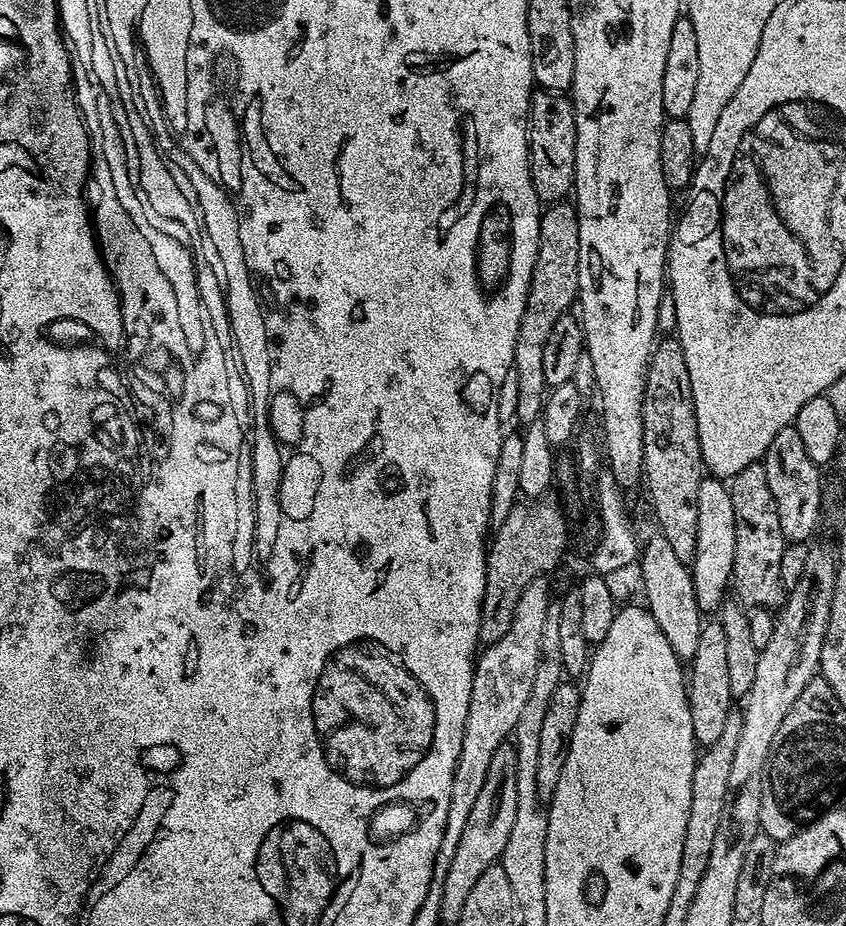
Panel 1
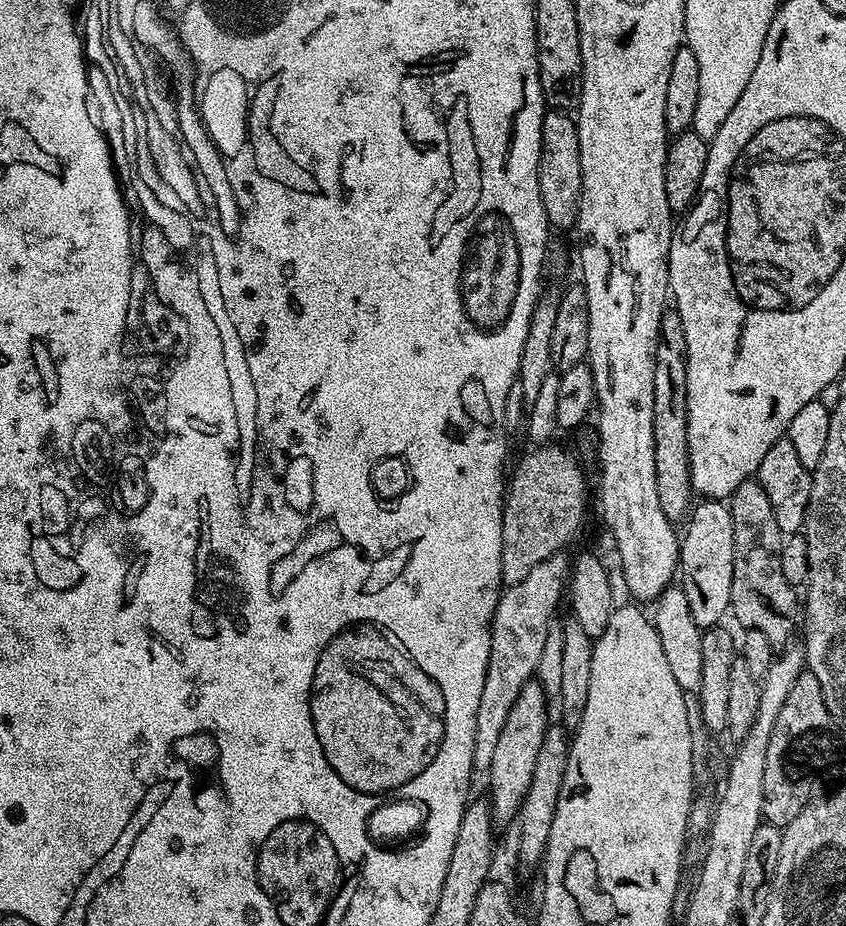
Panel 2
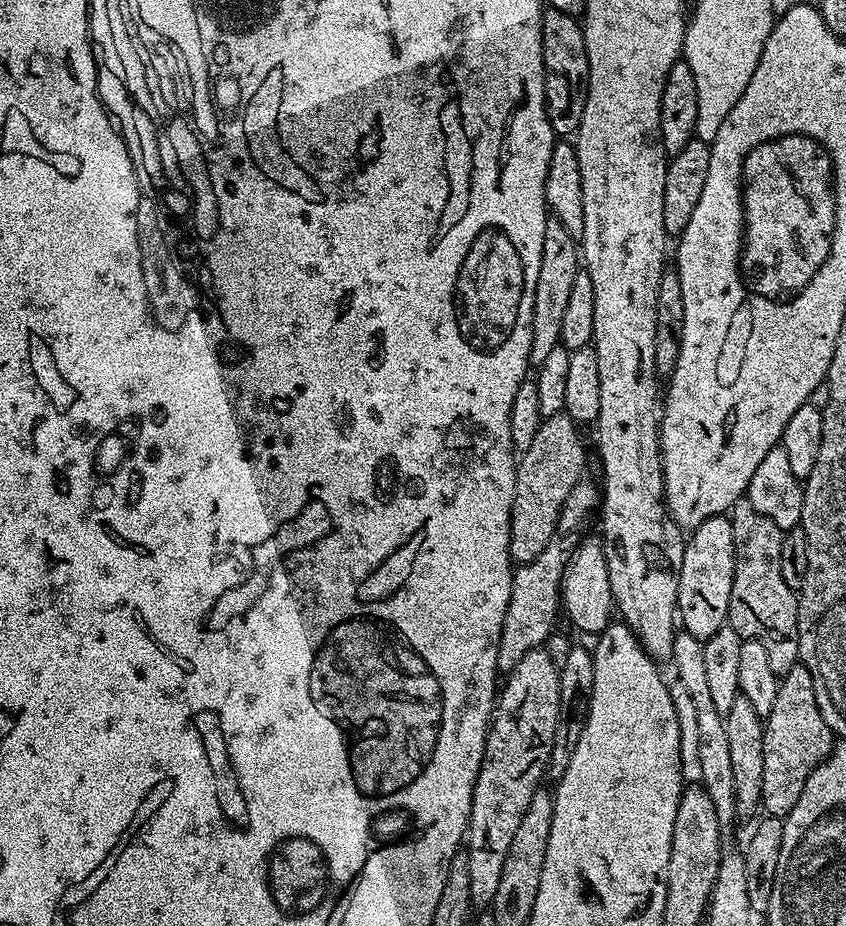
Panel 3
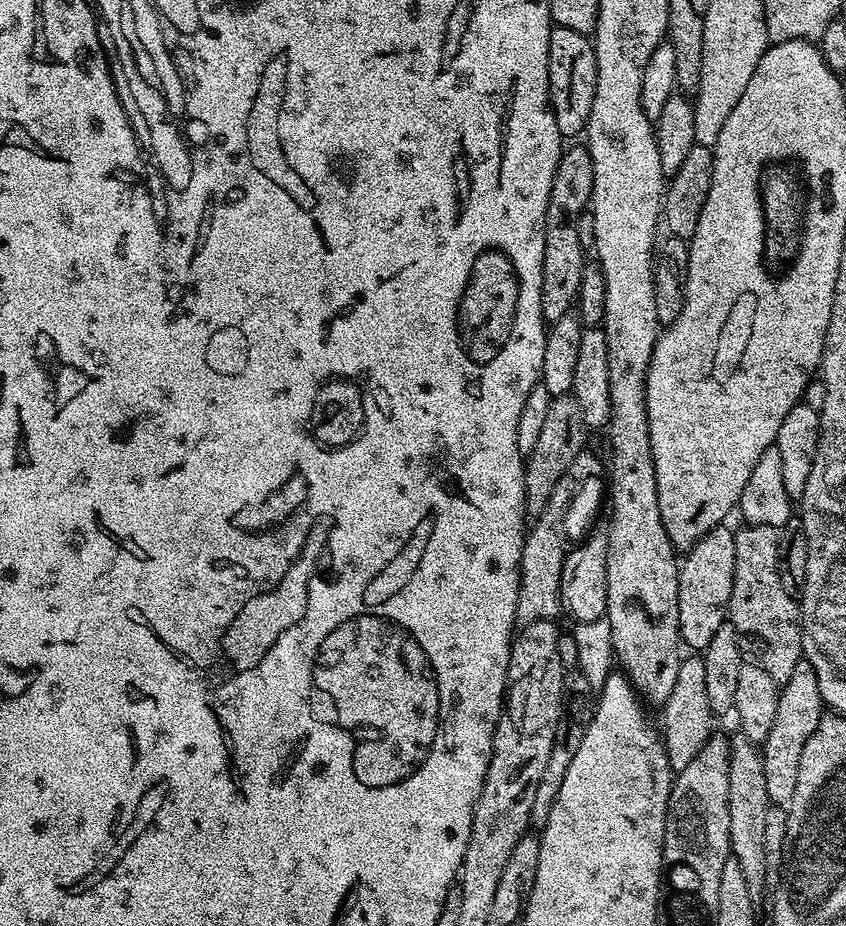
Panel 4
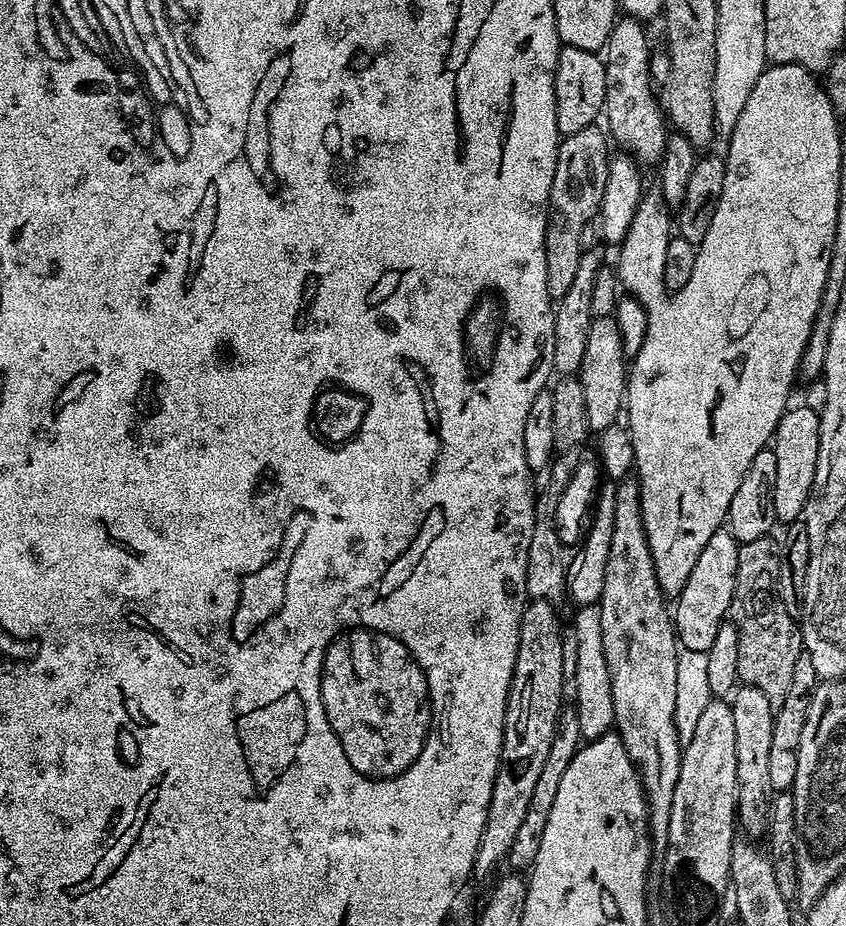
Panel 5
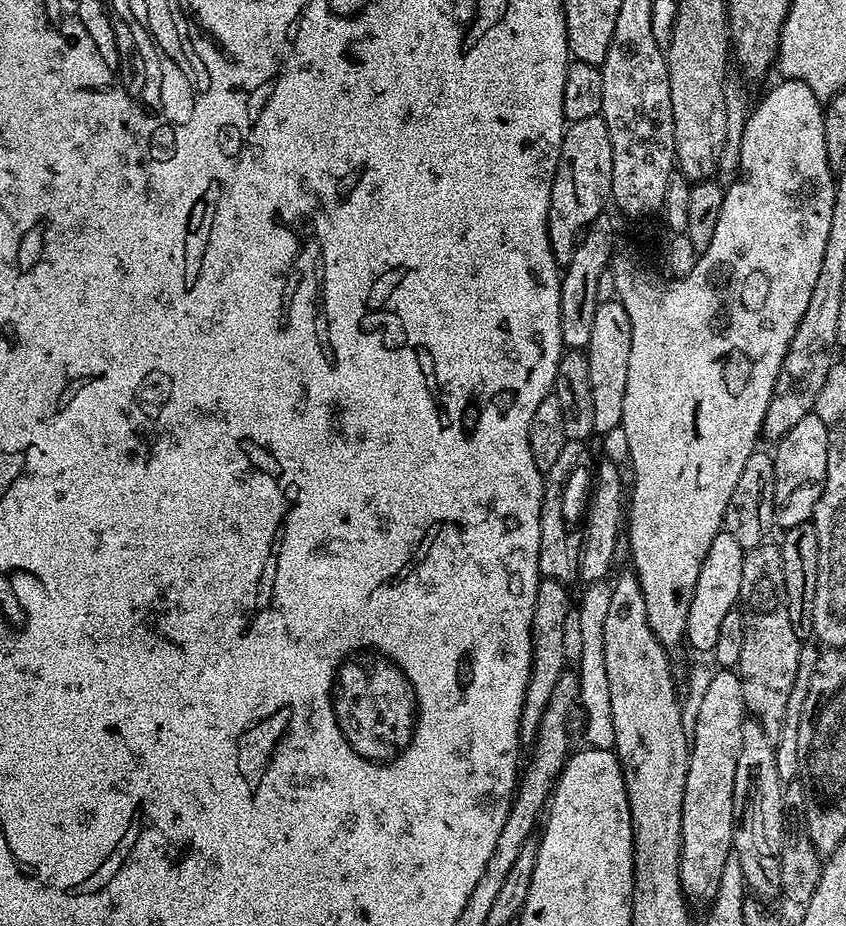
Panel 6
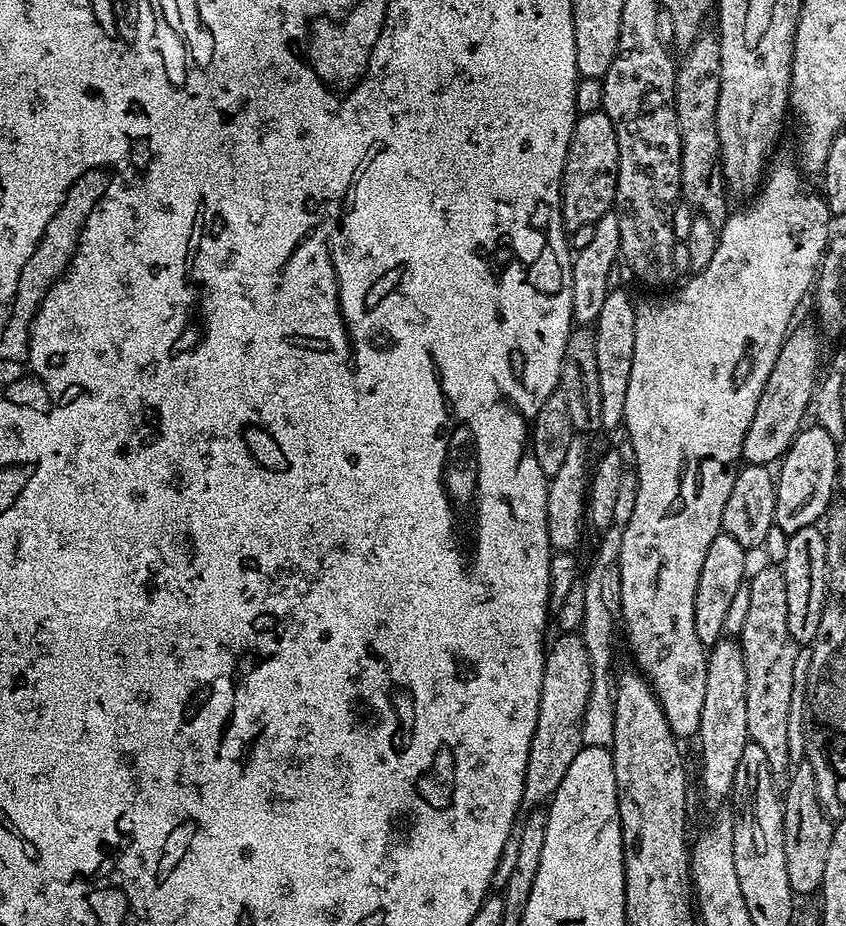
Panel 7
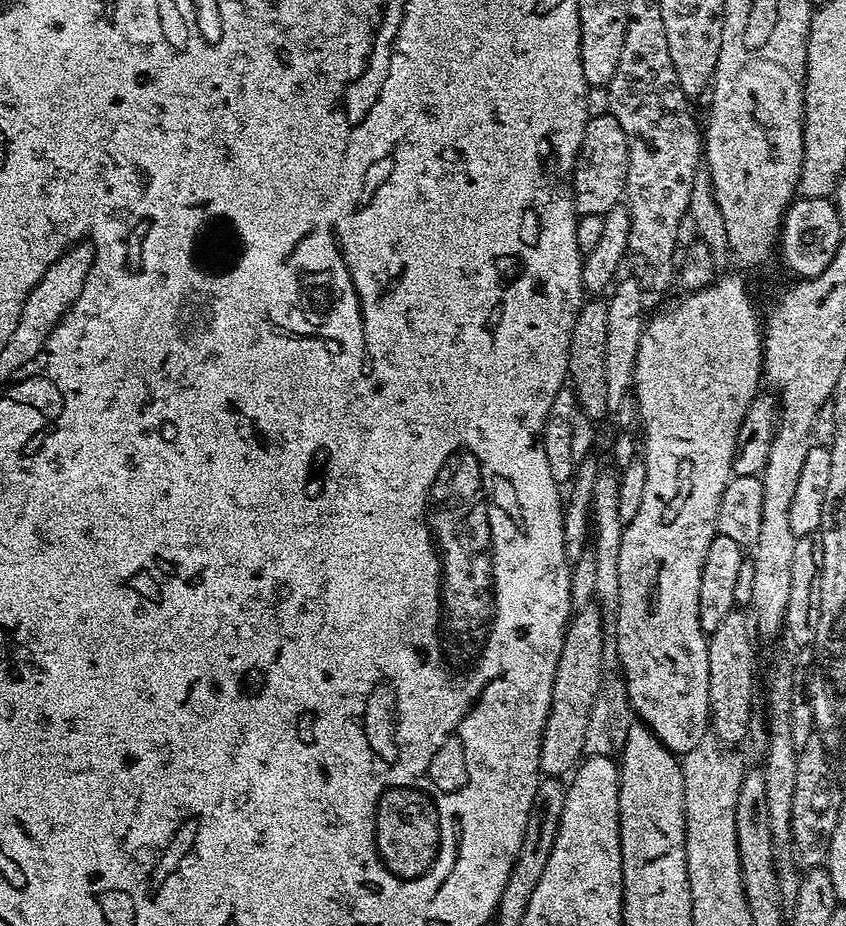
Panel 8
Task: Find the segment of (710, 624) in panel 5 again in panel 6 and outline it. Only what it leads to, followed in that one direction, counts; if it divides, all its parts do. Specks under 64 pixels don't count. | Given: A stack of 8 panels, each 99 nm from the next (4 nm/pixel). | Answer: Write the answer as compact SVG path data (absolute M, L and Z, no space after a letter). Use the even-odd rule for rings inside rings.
M723 530L714 538L714 542L710 542L706 562L702 562L702 570L698 570L698 586L694 586L694 598L690 598L690 614L686 614L683 639L686 644L688 640L690 647L708 653L715 649L722 622L726 614L730 614L730 610L737 607L740 599L745 551L729 532Z

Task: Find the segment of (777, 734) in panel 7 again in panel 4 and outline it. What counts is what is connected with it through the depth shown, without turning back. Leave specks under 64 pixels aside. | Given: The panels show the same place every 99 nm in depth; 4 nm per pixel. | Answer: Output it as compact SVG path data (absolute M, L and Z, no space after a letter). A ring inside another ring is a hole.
M744 524L735 529L736 545L734 546L734 586L730 590L727 619L740 631L741 637L757 640L760 643L758 663L770 678L774 678L777 686L786 682L798 666L804 654L804 635L800 629L800 609L797 601L782 586L780 577L780 538L781 533L774 526L758 526Z

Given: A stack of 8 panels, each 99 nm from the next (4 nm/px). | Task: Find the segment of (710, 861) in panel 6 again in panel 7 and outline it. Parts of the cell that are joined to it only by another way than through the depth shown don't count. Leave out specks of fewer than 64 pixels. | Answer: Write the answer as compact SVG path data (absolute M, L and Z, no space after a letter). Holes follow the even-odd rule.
M721 638L707 649L706 699L702 701L700 740L700 784L710 803L731 797L734 770L742 759L742 750L750 742L746 730L746 662L739 643L732 638Z

